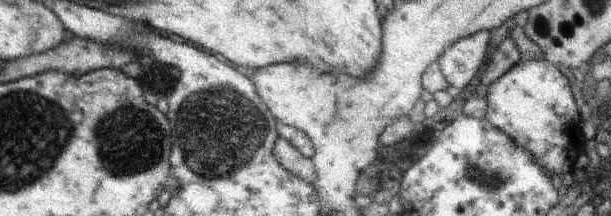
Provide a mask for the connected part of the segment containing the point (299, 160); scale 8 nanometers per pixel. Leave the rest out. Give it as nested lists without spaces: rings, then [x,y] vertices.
[[[278,137],[278,139],[273,142],[272,151],[275,159],[285,169],[288,169],[292,174],[303,178],[310,184],[315,184],[317,176],[311,158],[300,154],[295,146],[292,146],[292,144],[282,137]]]

